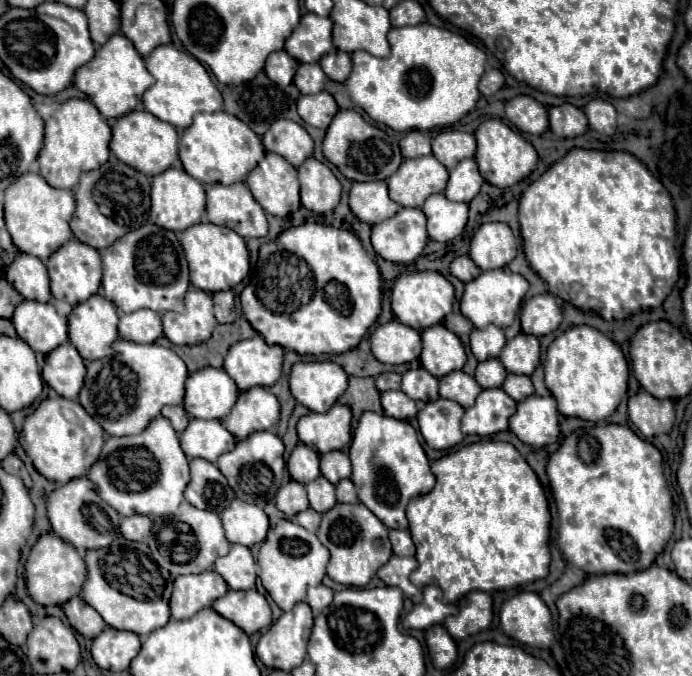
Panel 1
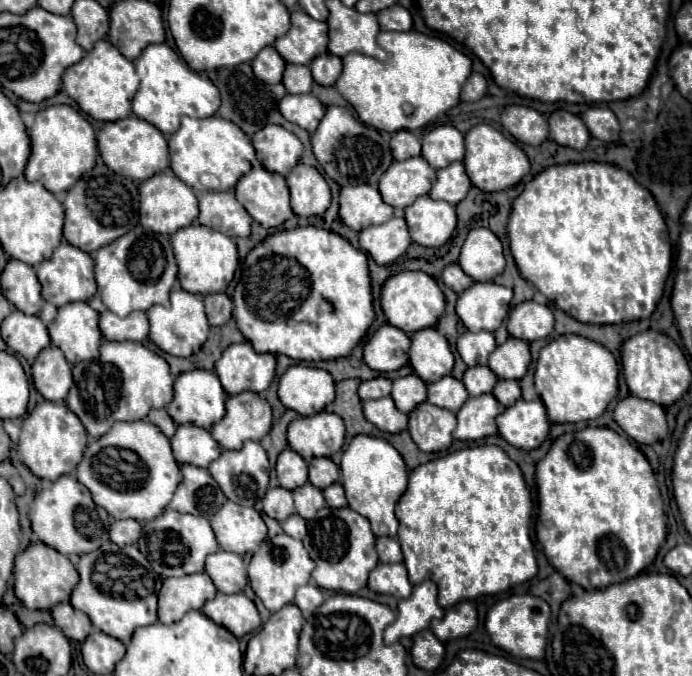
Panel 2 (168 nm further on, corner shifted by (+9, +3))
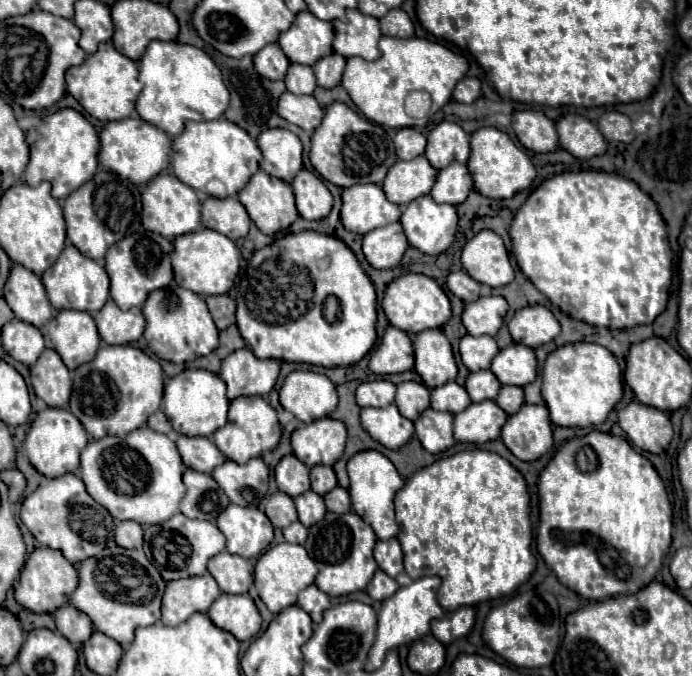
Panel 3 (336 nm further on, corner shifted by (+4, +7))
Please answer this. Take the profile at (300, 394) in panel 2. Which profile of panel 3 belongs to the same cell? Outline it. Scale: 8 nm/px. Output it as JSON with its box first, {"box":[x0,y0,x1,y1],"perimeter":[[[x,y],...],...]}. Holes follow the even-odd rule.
{"box":[280,371,338,423],"perimeter":[[[292,371],[280,389],[280,403],[296,419],[312,423],[336,409],[338,393],[336,385],[322,373]]]}

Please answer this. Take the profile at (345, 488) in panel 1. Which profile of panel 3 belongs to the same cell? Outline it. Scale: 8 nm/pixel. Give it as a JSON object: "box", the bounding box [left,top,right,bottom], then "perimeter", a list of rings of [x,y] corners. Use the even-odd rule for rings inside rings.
{"box":[324,485,350,513],"perimeter":[[[340,485],[336,489],[332,489],[330,493],[326,493],[324,501],[326,501],[328,511],[334,511],[334,513],[346,513],[346,511],[350,511],[350,495]]]}

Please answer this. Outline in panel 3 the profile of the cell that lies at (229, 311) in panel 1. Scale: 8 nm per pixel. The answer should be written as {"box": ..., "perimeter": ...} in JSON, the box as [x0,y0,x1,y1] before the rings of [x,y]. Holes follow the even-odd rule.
{"box":[206,295,236,331],"perimeter":[[[212,295],[206,297],[208,309],[212,313],[212,319],[216,321],[216,327],[222,331],[228,325],[236,323],[236,303],[228,295]]]}

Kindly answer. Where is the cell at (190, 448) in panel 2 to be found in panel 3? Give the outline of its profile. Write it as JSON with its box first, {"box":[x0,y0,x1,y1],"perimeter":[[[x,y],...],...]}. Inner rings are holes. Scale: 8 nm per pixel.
{"box":[176,435,226,473],"perimeter":[[[178,435],[176,447],[182,455],[182,461],[190,469],[200,469],[202,473],[212,473],[212,469],[226,461],[224,453],[202,435],[190,437],[190,435]]]}

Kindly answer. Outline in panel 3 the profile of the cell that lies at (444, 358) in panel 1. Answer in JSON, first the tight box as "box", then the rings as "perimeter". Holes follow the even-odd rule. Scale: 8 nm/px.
{"box":[414,329,458,389],"perimeter":[[[426,329],[414,335],[414,357],[414,369],[430,389],[456,379],[458,369],[452,345],[440,329]]]}

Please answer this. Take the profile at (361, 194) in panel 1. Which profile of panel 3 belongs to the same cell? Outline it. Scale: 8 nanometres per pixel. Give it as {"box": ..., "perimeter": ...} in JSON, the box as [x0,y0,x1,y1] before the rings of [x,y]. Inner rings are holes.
{"box":[342,185,402,235],"perimeter":[[[352,185],[342,191],[342,201],[342,225],[358,235],[398,221],[402,215],[400,205],[388,201],[380,185]]]}

